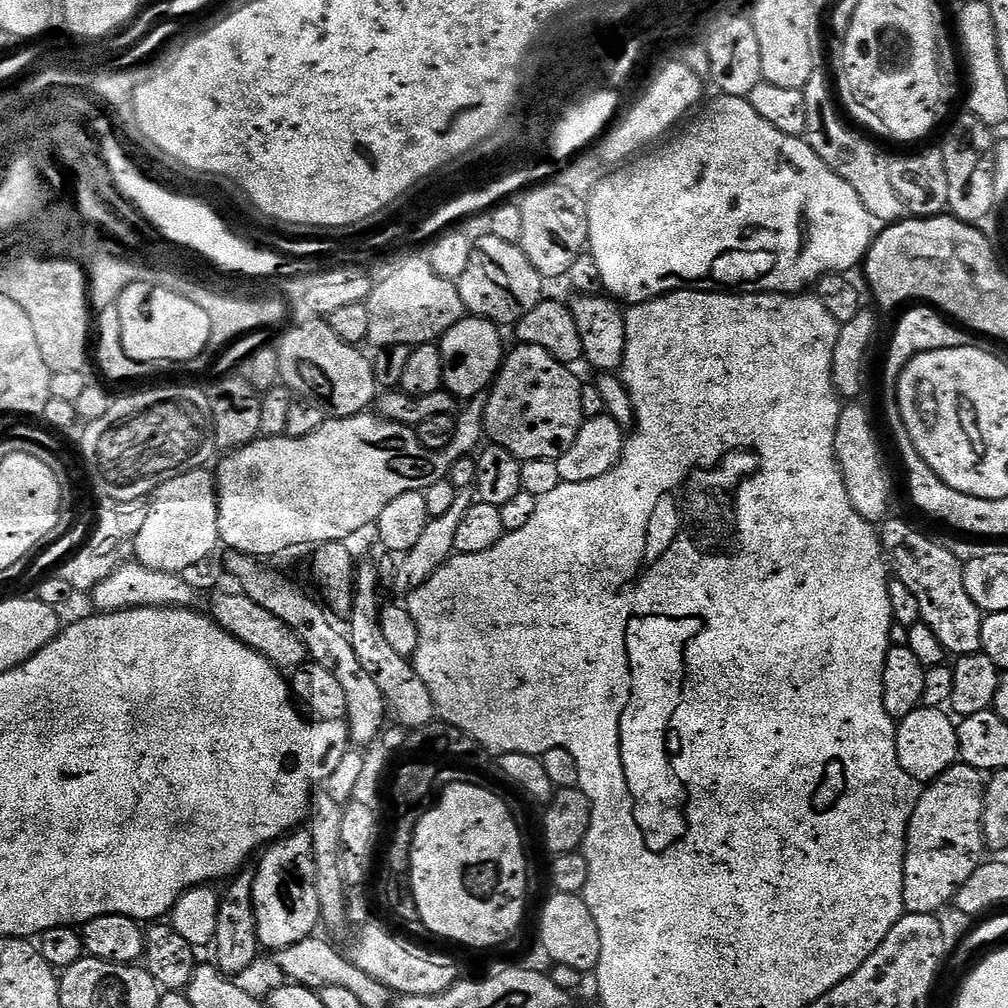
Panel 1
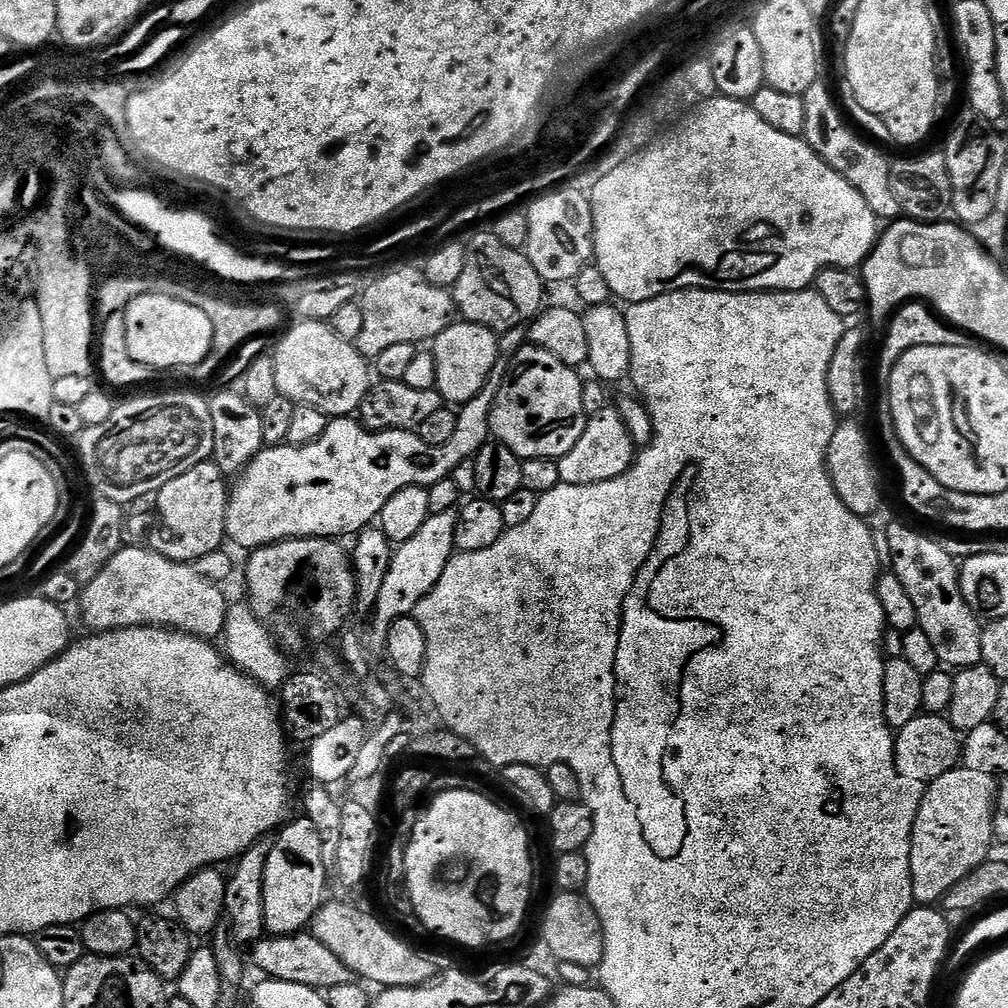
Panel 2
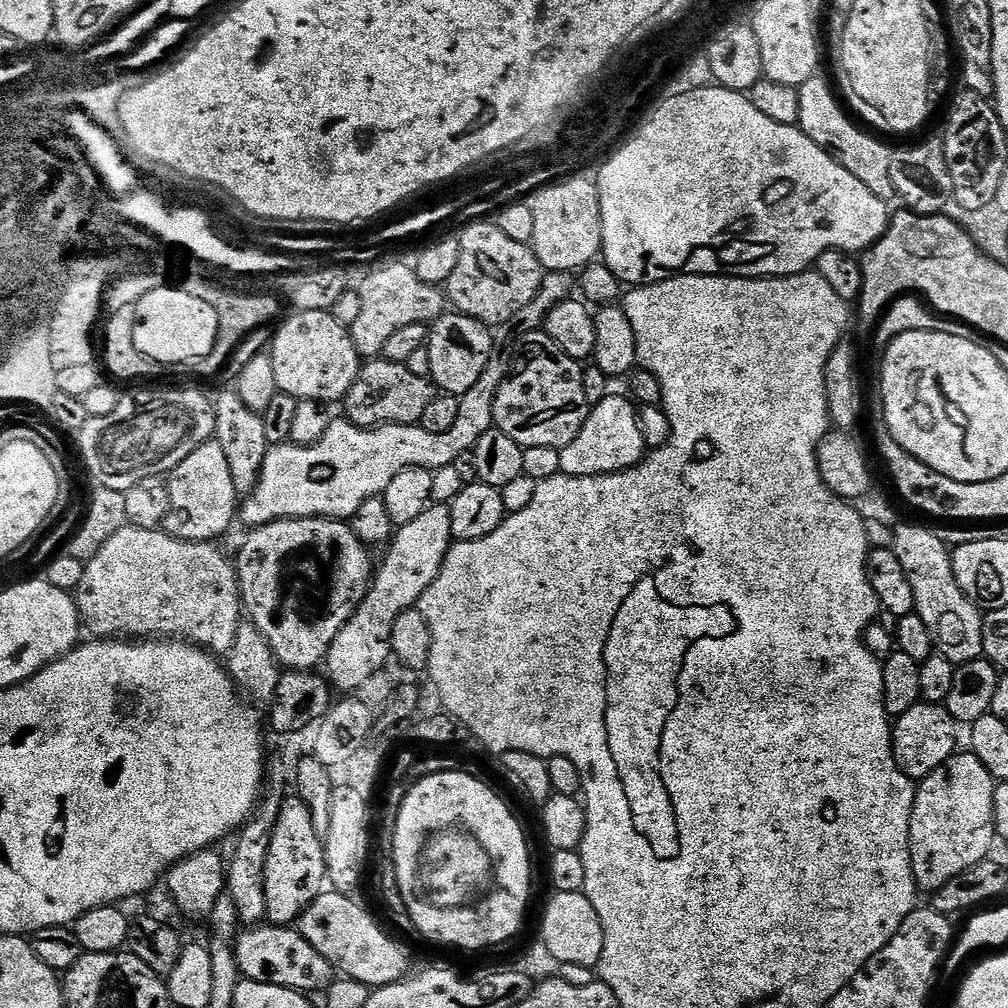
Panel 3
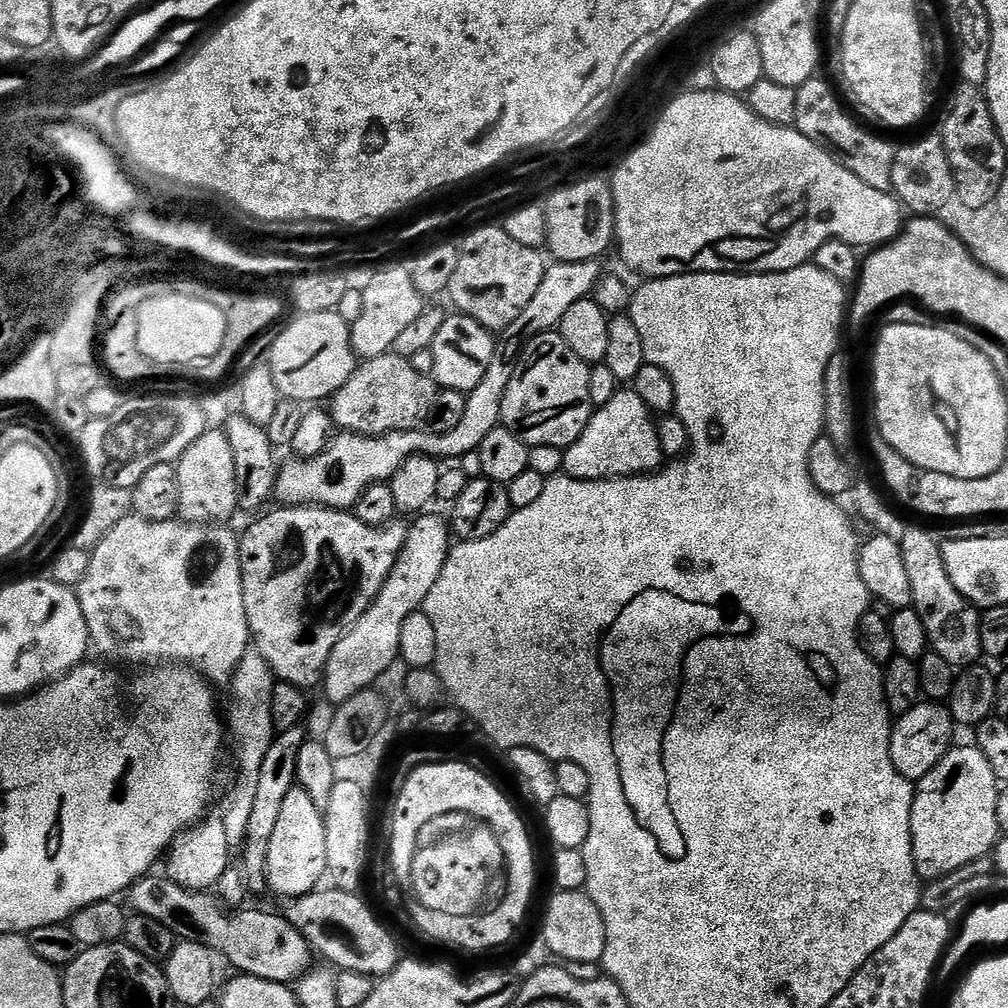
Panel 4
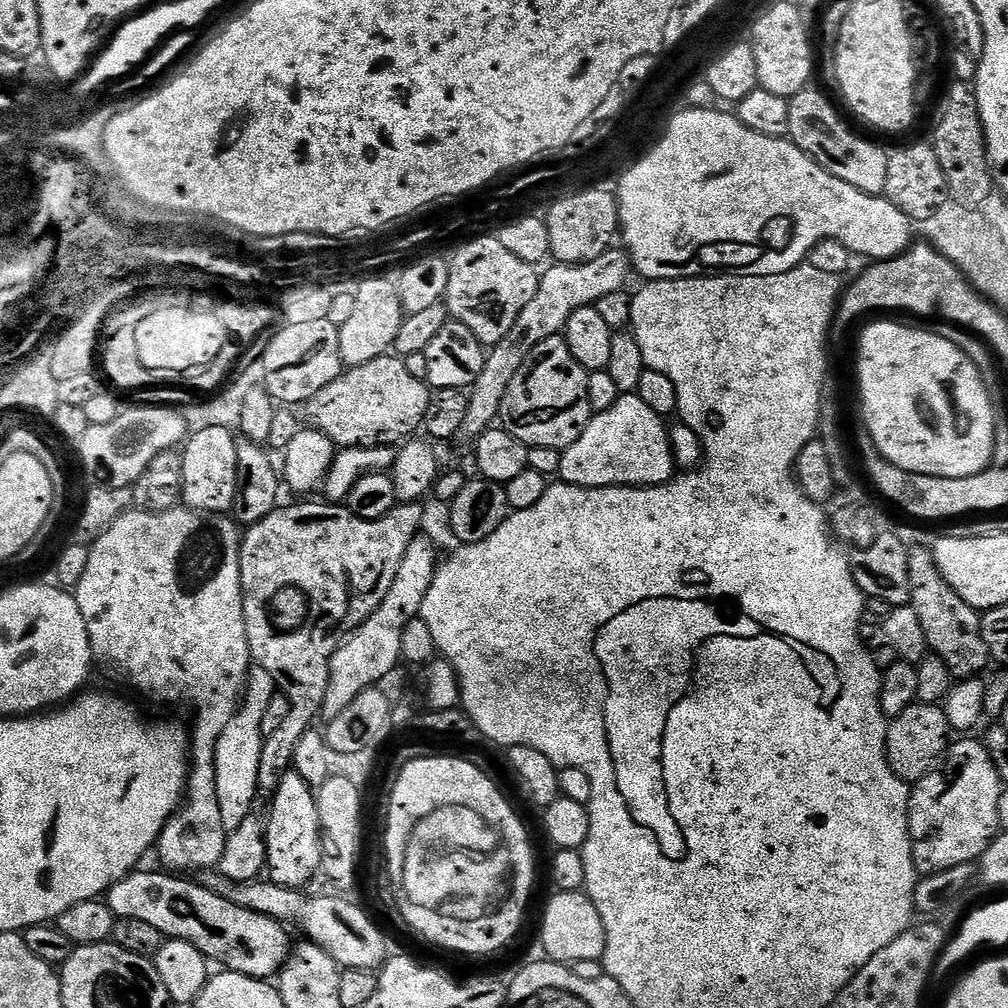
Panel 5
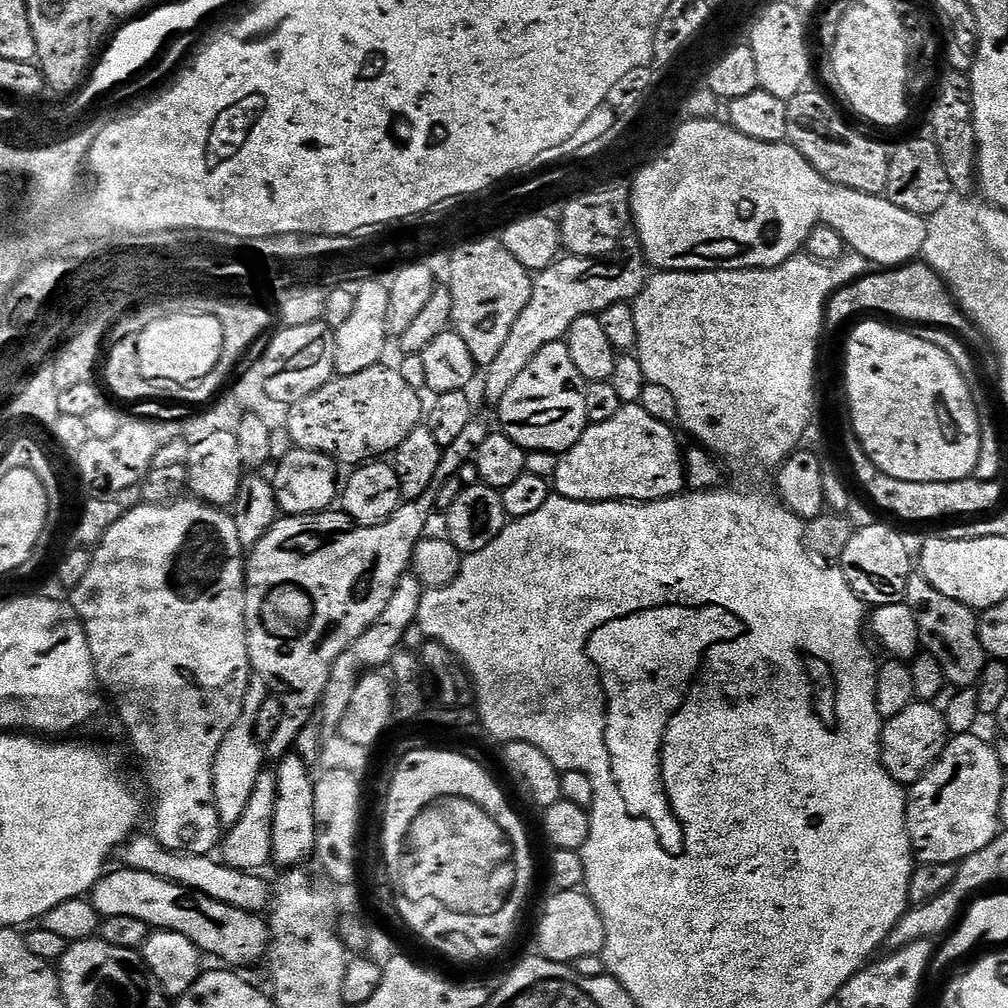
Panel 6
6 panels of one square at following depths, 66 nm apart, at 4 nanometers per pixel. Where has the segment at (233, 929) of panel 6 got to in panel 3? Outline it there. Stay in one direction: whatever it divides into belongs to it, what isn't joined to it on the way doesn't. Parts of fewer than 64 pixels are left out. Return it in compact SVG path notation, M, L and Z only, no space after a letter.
M252 926L241 931L236 941L236 961L245 980L266 982L305 994L323 993L334 979L330 962L292 926Z

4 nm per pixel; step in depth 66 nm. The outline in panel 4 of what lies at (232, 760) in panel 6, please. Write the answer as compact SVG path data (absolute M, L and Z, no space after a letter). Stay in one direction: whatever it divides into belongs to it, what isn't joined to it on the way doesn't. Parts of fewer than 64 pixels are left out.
M249 650L240 659L240 664L236 668L236 673L232 675L230 691L232 691L232 705L226 712L226 732L230 737L230 748L232 744L232 760L236 763L236 777L232 780L232 785L228 788L228 793L224 796L224 801L220 804L218 815L224 821L226 838L229 845L240 846L244 843L246 826L250 824L250 813L254 806L255 791L258 790L258 777L262 774L262 761L266 759L266 750L270 750L274 739L274 729L272 727L272 695L277 686L277 679L272 675L267 663L260 657L260 653Z

